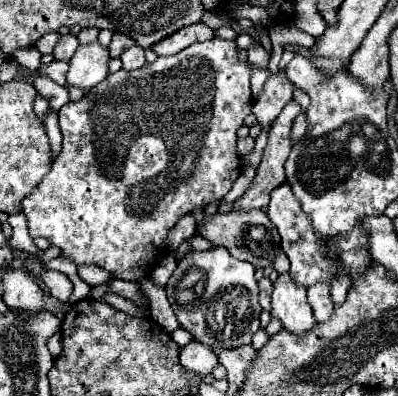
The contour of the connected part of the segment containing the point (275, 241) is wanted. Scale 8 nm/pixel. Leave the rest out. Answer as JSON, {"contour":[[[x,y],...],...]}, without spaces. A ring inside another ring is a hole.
{"contour":[[[252,210],[252,212],[228,212],[228,214],[214,214],[212,218],[204,218],[202,226],[198,228],[198,234],[202,234],[204,238],[208,238],[214,246],[224,246],[234,258],[238,260],[246,260],[250,262],[252,266],[256,268],[266,268],[266,266],[272,266],[278,250],[280,250],[280,238],[278,238],[278,230],[274,230],[274,224],[270,222],[270,218],[266,216],[264,210]],[[254,226],[260,226],[264,228],[264,236],[260,240],[254,240],[250,230]],[[270,240],[272,244],[272,250],[264,250],[262,248],[262,242]]]}

